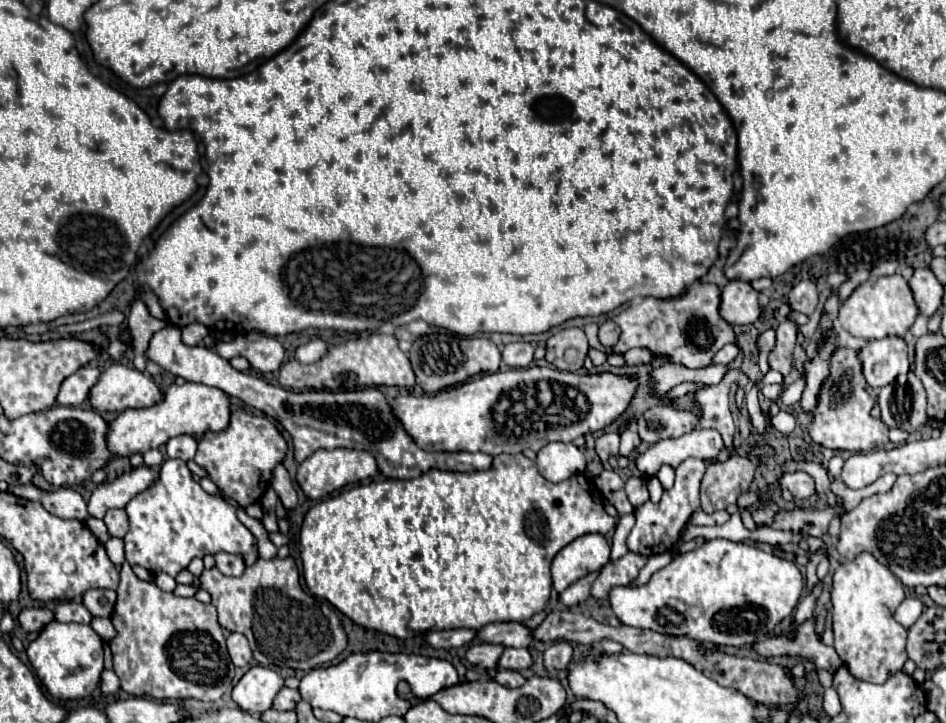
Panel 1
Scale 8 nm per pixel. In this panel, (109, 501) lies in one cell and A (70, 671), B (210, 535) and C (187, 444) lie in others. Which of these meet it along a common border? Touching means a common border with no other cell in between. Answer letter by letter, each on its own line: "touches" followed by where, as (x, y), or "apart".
A: apart
B: touches (144, 489)
C: apart

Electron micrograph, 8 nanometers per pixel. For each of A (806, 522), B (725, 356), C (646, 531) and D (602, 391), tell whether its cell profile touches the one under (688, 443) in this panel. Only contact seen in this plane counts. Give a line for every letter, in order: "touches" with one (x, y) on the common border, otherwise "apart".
A: apart
B: apart
C: touches (692, 457)
D: apart

